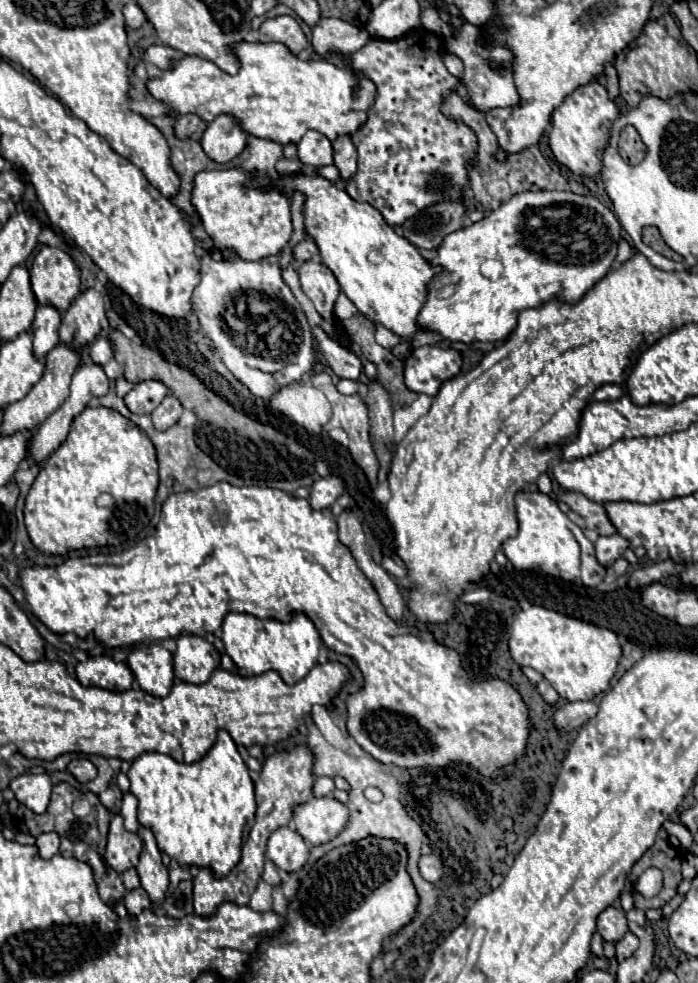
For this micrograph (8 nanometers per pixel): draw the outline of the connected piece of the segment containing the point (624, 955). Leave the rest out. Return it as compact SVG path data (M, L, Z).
M626 933L622 941L616 943L616 959L624 961L638 949L638 939L632 933Z

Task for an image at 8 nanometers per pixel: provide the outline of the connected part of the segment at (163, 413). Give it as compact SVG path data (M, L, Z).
M166 395L164 401L152 411L152 423L154 423L154 427L160 429L160 431L172 427L180 419L182 409L184 407L182 407L182 403L180 403L180 399L176 395Z

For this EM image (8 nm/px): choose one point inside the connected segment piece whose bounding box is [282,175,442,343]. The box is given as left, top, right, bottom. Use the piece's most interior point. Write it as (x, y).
(382, 273)

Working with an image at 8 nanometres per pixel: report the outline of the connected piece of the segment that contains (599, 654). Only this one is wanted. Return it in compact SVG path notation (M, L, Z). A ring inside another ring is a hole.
M532 605L514 615L508 647L520 667L532 667L542 673L558 695L568 701L590 701L604 693L622 657L622 645L614 631L540 605Z

